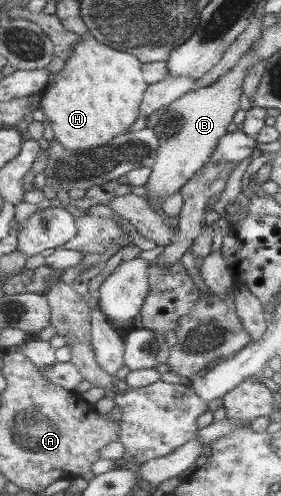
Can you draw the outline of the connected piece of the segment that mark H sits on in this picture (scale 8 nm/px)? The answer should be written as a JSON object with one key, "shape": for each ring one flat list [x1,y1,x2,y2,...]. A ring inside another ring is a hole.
{"shape":[[86,34,73,47,72,57,64,70,54,76,41,100,41,107,56,141,68,151,83,154,129,132,129,127,140,117,140,105,148,87,138,57,104,45]]}

